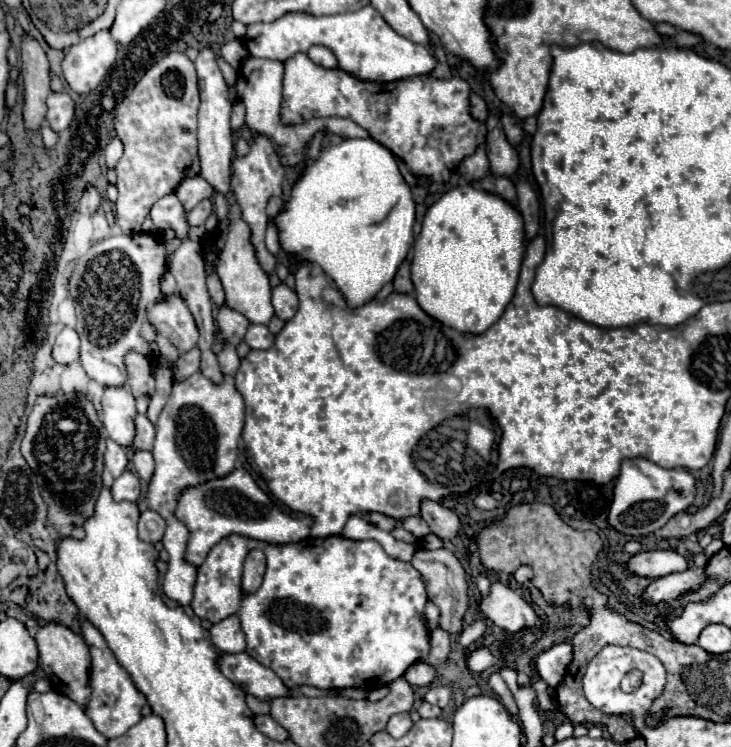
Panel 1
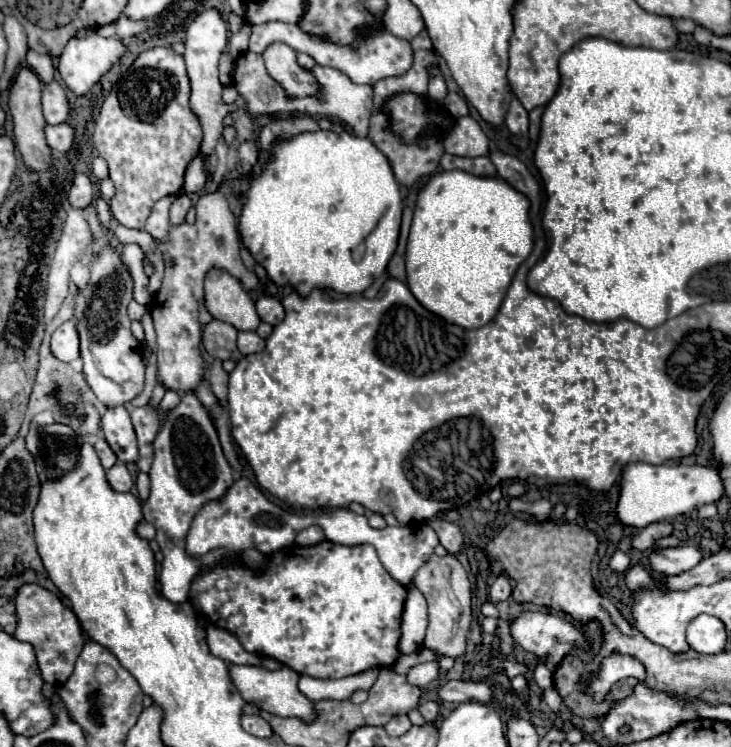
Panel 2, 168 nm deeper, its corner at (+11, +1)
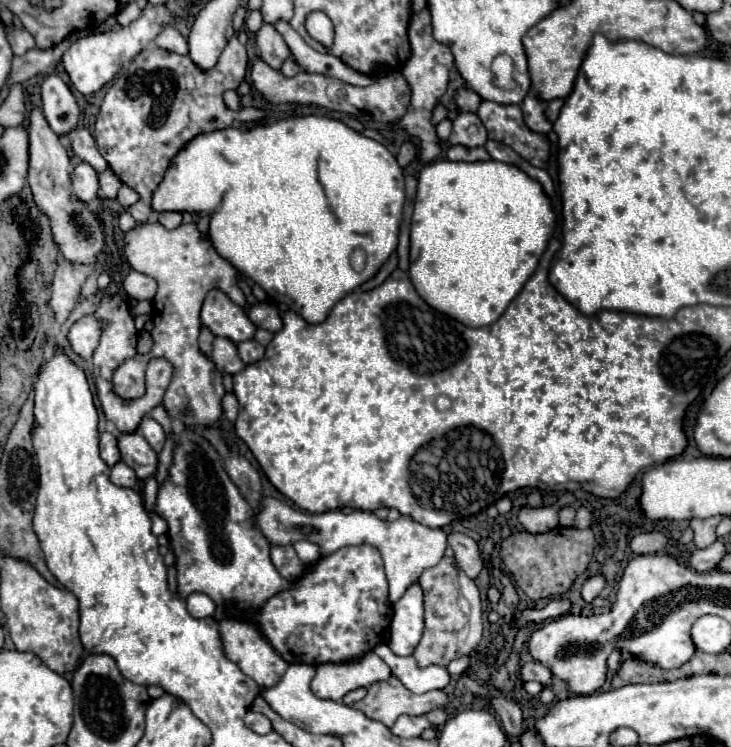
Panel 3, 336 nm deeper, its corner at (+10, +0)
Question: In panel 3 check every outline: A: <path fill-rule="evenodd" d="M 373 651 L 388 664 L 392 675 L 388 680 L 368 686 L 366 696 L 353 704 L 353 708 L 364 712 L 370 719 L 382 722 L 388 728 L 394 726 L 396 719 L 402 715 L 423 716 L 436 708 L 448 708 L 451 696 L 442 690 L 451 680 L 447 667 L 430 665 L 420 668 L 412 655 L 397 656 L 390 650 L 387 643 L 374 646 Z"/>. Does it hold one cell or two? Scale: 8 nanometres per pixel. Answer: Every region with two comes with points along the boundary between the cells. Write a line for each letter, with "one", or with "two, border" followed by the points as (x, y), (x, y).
A: two, border (392, 675), (395, 675), (414, 692), (422, 693), (431, 689), (441, 689)

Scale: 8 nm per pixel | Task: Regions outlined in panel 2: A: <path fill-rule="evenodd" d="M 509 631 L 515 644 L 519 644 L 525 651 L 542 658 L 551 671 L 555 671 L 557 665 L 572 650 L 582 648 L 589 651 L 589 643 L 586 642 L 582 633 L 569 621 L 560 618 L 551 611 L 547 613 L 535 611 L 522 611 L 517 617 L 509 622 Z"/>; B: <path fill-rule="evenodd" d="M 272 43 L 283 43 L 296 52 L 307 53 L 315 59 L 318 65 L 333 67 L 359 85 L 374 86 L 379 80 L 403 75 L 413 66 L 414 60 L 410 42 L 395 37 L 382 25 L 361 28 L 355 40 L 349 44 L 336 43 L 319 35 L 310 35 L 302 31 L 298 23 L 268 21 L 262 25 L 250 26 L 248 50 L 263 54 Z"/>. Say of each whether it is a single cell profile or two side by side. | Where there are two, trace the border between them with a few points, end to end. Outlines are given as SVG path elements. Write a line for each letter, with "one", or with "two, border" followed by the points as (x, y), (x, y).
A: one
B: one

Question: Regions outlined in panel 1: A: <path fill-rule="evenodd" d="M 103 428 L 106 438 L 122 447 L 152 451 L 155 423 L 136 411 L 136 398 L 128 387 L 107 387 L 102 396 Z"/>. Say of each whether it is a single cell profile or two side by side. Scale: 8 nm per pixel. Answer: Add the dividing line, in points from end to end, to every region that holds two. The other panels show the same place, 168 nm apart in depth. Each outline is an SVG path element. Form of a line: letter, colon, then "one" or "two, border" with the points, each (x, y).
A: two, border (139, 413), (134, 418), (135, 432), (132, 446)

